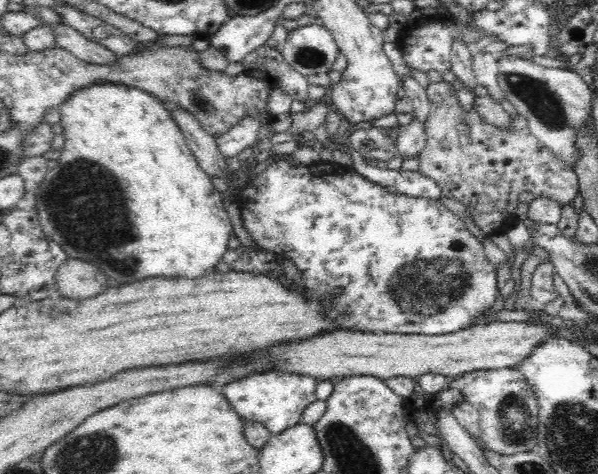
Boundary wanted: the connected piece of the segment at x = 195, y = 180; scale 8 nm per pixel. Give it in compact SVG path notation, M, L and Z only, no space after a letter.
M104 81L90 83L88 86L76 89L58 106L58 110L61 114L60 124L63 128L65 143L61 148L60 157L57 158L58 165L54 168L47 168L46 178L41 182L36 194L39 222L46 237L64 248L69 258L86 258L88 262L94 262L96 266L100 266L100 270L106 276L116 278L120 282L134 282L134 280L150 278L150 276L198 278L202 274L214 272L216 262L220 262L222 256L228 252L228 241L230 236L234 234L232 224L224 207L230 202L232 196L226 196L226 193L214 189L210 176L201 169L197 158L187 145L180 127L166 109L164 103L158 101L149 91L126 86L124 83Z

